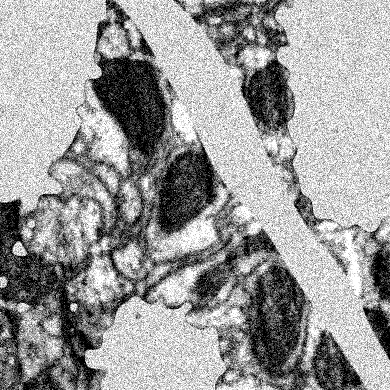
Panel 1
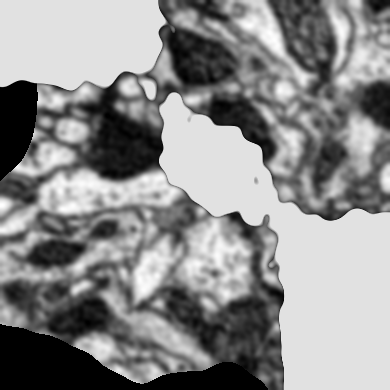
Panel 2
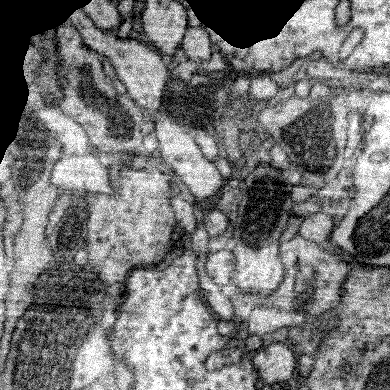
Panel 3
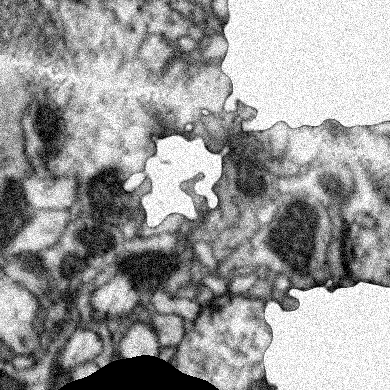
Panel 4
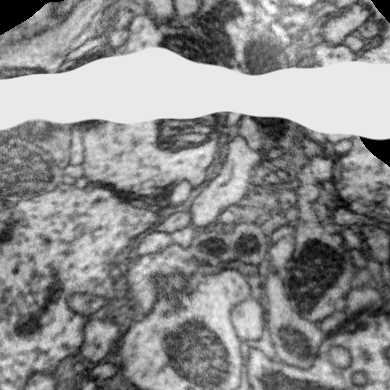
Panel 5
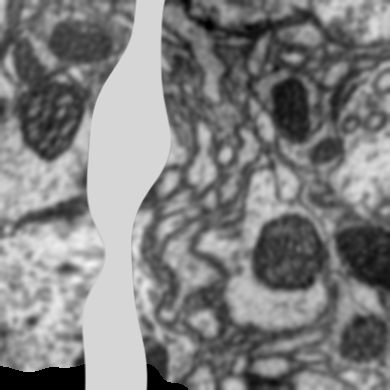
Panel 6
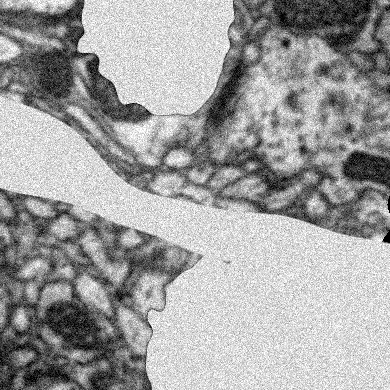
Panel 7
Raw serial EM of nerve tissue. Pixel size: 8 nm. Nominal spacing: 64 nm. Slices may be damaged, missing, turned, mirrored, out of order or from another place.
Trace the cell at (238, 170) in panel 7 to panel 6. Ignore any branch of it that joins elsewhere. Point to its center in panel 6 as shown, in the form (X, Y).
(166, 225)

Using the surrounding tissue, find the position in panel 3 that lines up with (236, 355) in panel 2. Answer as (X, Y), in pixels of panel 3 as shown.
(51, 283)

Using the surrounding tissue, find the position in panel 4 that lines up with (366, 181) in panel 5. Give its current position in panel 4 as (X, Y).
(231, 329)

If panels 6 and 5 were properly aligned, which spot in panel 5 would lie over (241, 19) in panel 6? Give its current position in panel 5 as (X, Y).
(357, 197)

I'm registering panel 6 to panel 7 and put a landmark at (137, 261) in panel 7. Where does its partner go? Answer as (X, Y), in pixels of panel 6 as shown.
(240, 170)

